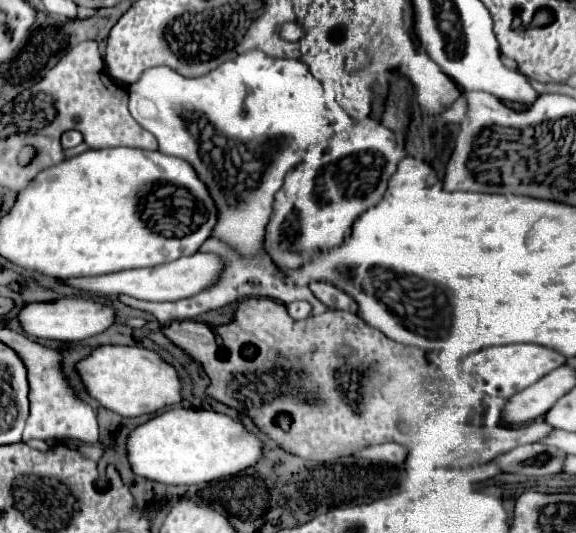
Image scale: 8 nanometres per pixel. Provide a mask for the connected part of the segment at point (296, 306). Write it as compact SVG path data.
M304 300L290 302L286 308L288 308L288 314L290 314L294 320L304 320L304 318L308 318L310 312L312 312L312 306L310 306L308 302L304 302Z

